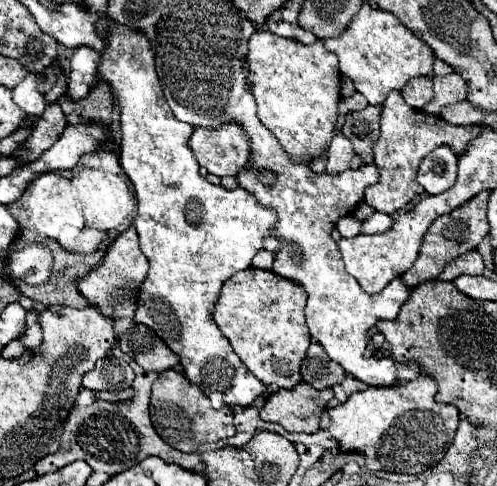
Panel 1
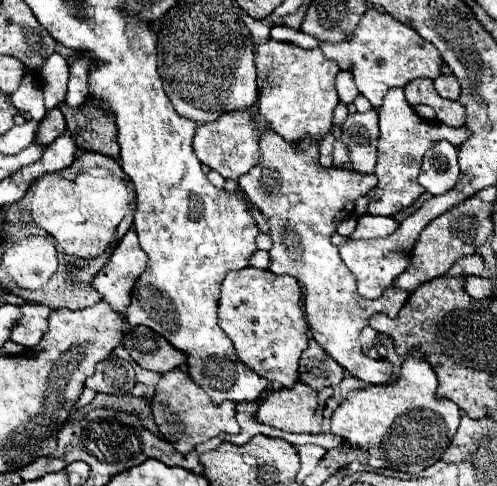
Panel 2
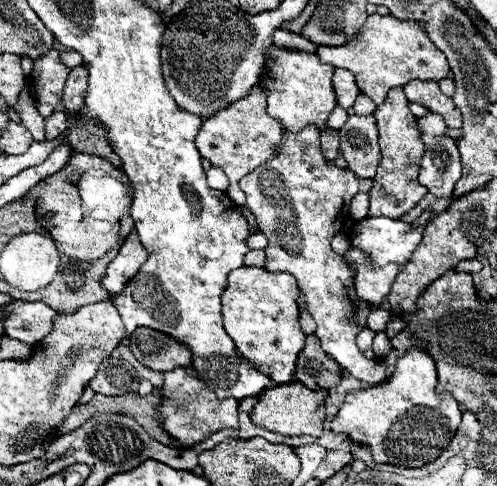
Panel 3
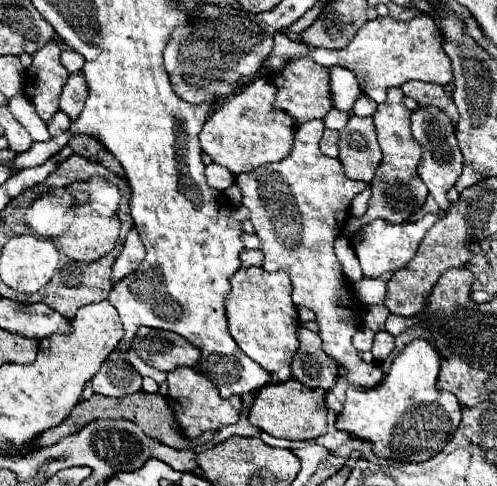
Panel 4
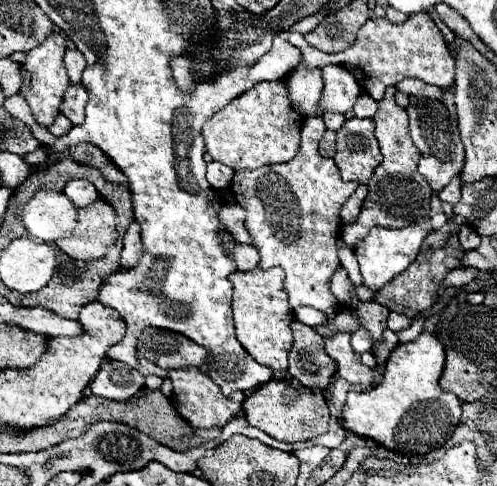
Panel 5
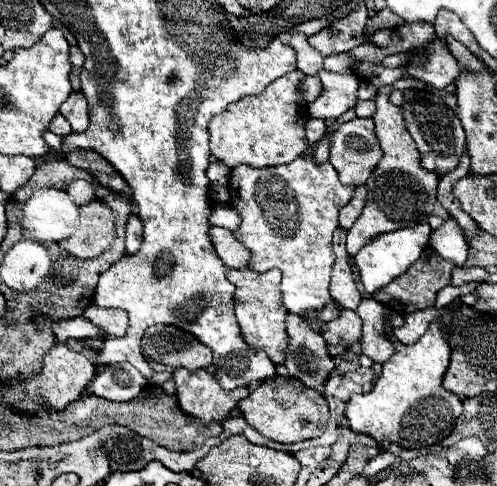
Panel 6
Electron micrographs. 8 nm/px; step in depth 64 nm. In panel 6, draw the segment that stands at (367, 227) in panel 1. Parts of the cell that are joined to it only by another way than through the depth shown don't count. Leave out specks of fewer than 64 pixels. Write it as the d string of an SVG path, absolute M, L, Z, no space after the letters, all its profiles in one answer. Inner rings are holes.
M416 224L412 228L402 228L402 230L378 234L376 238L372 238L372 242L366 244L364 248L360 248L358 254L354 256L362 282L390 282L396 276L400 276L402 272L406 272L408 266L420 258L424 246L428 244L428 236L430 236L430 226Z

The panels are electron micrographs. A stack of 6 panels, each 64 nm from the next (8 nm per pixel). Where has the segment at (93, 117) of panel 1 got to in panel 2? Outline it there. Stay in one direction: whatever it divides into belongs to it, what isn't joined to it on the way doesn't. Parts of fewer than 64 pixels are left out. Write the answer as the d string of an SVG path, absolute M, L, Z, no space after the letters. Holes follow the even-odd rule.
M92 98L86 100L78 110L70 108L64 102L60 102L58 106L66 118L68 132L76 136L82 150L102 152L106 156L114 156L114 160L120 158L120 148L116 142L116 122L110 110L104 110Z

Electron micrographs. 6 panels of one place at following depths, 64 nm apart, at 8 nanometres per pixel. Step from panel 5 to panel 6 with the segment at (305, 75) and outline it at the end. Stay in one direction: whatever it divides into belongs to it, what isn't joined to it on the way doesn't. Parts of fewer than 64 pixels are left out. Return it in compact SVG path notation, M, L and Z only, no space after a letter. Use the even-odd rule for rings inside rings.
M304 76L302 82L300 82L300 86L298 86L298 92L302 94L304 102L308 102L308 104L314 102L320 96L320 92L322 92L320 78L318 76Z

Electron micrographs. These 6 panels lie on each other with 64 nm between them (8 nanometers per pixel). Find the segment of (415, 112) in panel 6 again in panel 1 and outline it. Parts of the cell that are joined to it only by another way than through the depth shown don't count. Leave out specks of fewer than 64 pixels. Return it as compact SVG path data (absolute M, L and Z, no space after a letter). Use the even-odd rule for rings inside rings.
M440 146L432 150L418 168L418 182L428 194L442 194L454 186L458 172L458 158L450 148Z

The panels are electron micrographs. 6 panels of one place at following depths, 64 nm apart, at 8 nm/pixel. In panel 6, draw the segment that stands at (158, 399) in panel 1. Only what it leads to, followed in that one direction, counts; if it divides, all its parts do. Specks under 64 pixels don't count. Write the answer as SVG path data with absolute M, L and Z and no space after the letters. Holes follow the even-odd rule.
M176 368L172 376L180 410L202 424L226 420L230 412L238 408L238 402L250 394L248 388L224 392L220 384L216 384L216 378L206 370L190 372L186 368Z

